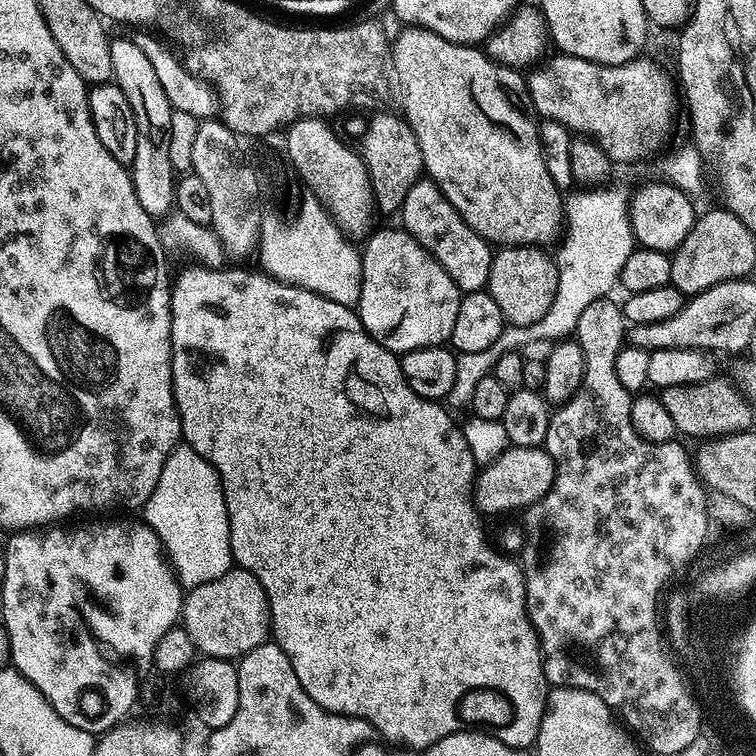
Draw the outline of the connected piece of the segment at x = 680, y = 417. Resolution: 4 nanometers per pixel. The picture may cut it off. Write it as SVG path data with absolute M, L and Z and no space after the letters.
M713 378L697 384L670 386L659 389L658 395L666 410L670 410L670 418L674 418L674 426L681 437L719 438L734 432L746 432L753 427L753 405L749 404L731 379Z

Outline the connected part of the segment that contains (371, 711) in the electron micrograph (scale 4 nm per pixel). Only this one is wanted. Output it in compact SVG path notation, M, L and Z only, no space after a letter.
M188 266L184 273L175 277L172 286L172 396L176 400L176 410L180 414L180 430L183 443L189 444L206 462L214 466L214 470L220 475L222 490L226 498L226 510L230 522L230 546L232 547L232 559L239 567L245 568L258 582L262 582L262 590L266 590L268 609L272 615L270 625L270 636L280 649L290 658L294 666L294 674L298 674L298 682L302 682L302 690L331 712L337 712L340 716L353 716L362 718L367 724L373 725L377 733L384 732L383 739L389 745L396 744L401 740L408 748L423 750L434 746L442 738L461 731L465 726L478 726L479 731L487 732L497 736L502 743L511 748L531 749L538 738L540 723L544 717L544 709L548 707L548 694L550 685L544 677L544 653L540 651L540 639L536 633L536 627L528 617L528 595L524 589L524 573L521 565L516 564L511 555L500 551L488 541L484 533L482 513L476 507L474 489L478 475L478 465L474 455L470 452L463 430L459 423L452 421L453 413L443 403L427 400L414 390L404 380L400 356L383 348L377 340L371 336L362 326L359 315L352 308L342 306L325 296L314 294L305 288L299 288L293 284L283 284L280 280L274 280L263 271L247 272L244 266L225 266L223 268L201 268L199 266Z

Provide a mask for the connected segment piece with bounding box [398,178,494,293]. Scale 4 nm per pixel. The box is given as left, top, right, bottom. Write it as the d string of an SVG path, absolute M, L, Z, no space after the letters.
M422 178L417 184L410 186L410 194L406 194L406 202L401 206L398 216L399 219L404 219L404 231L412 235L439 262L442 270L446 270L446 274L450 274L453 282L460 287L461 293L487 289L494 255L493 245L482 239L466 223L462 214L458 214L454 206L450 206L437 184Z

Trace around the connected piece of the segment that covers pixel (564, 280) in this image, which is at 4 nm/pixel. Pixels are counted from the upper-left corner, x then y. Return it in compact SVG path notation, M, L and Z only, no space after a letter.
M612 186L577 193L577 196L567 197L566 235L559 241L560 253L554 256L558 270L558 294L550 310L546 310L538 322L525 328L509 327L505 331L502 337L505 349L536 344L539 340L559 342L571 337L578 326L578 318L582 318L582 310L586 310L586 306L599 296L608 296L612 287L617 287L622 265L626 258L630 258L634 247L632 225L628 222L629 201L622 193L615 192Z

